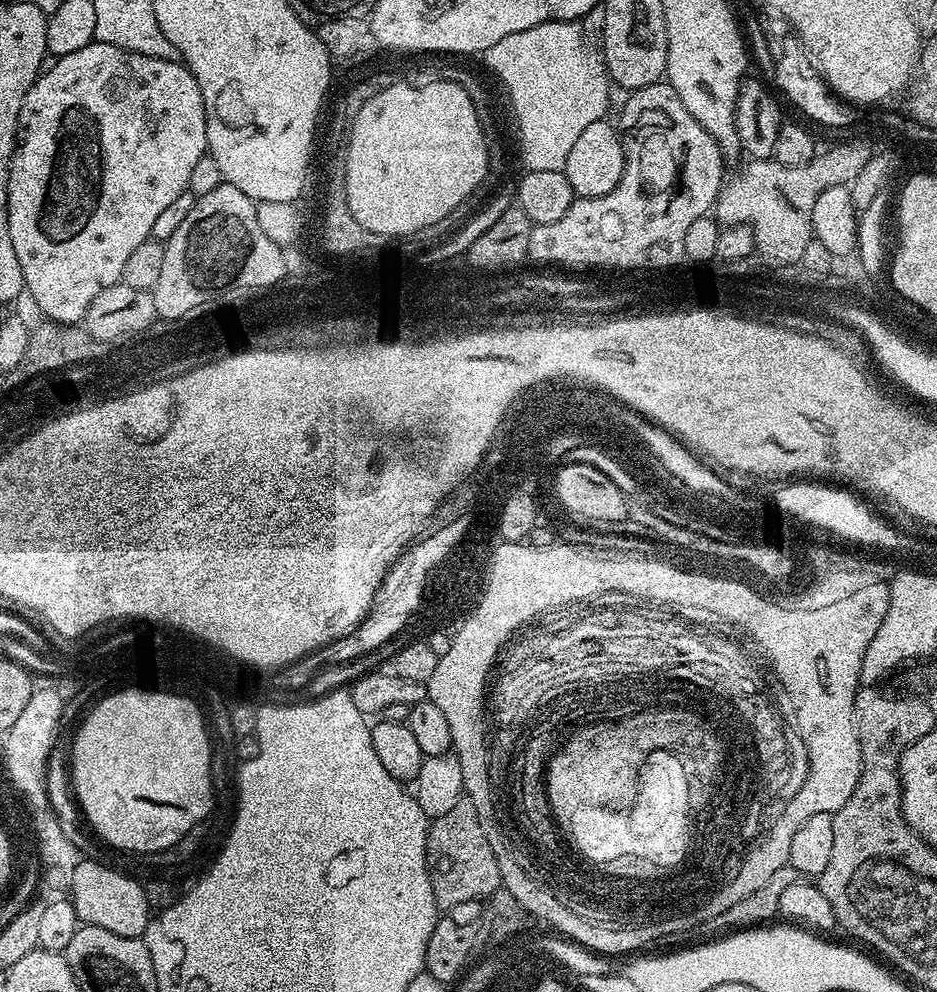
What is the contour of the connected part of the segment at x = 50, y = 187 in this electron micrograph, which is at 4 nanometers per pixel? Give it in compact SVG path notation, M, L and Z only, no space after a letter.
M93 42L83 46L82 50L59 57L55 63L52 69L49 67L36 77L22 106L22 131L18 137L16 154L12 157L8 183L10 239L14 242L14 250L22 266L24 287L34 294L45 317L58 324L79 325L96 295L103 288L121 283L122 266L126 266L130 254L134 254L134 250L138 250L138 246L142 246L142 242L151 237L158 214L162 214L162 210L166 210L166 206L170 206L170 202L174 202L178 194L188 191L190 170L194 170L198 158L205 156L208 151L206 110L202 102L202 90L192 76L192 71L174 60L159 60L137 52L128 52L118 46Z

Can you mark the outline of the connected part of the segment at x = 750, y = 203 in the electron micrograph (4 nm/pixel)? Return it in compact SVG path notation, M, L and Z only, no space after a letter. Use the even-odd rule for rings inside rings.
M848 140L845 144L836 144L833 148L826 149L825 152L823 149L806 166L782 166L773 159L749 159L748 165L733 180L731 177L721 187L714 205L714 216L717 216L721 220L719 223L724 226L729 224L744 225L752 233L756 243L756 252L759 255L769 256L770 259L777 260L780 264L793 263L795 265L805 253L806 244L814 238L812 215L814 214L814 202L818 202L818 194L822 194L822 190L830 190L830 186L850 185L873 153L873 146L868 145L866 141Z

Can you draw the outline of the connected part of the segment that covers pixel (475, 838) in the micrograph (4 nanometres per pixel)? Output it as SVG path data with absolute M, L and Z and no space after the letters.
M466 798L454 802L447 814L435 817L429 823L426 858L434 898L441 909L456 908L471 900L484 902L502 888L498 860L486 842L485 831L478 820L478 811Z

